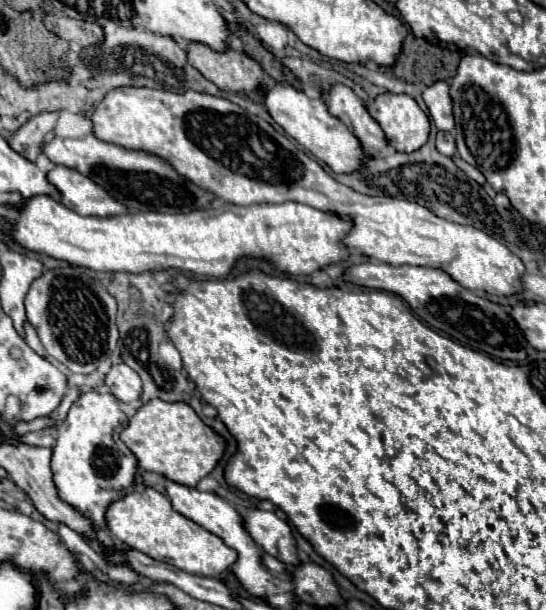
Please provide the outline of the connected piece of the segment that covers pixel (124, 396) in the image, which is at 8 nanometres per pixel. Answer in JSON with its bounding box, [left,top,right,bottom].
[105,363,141,403]

